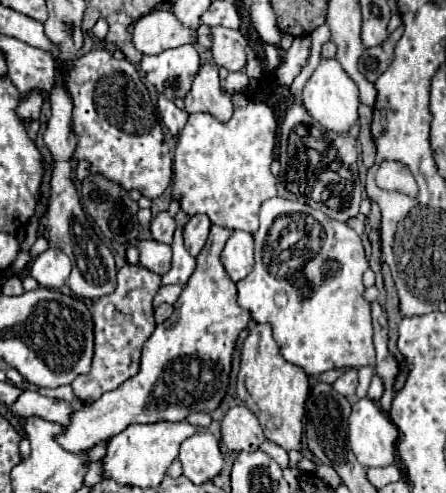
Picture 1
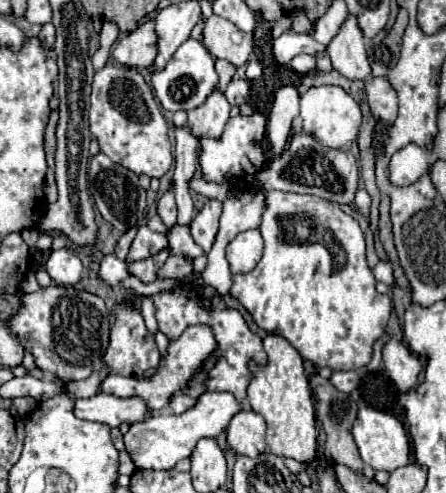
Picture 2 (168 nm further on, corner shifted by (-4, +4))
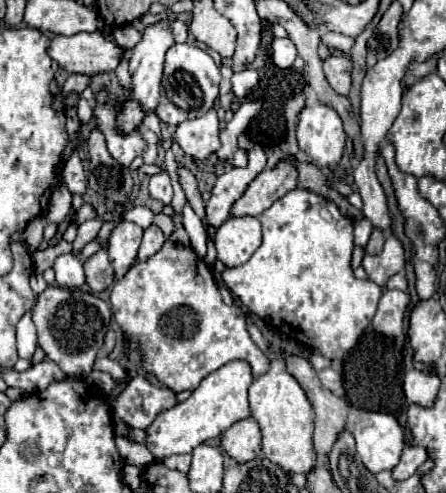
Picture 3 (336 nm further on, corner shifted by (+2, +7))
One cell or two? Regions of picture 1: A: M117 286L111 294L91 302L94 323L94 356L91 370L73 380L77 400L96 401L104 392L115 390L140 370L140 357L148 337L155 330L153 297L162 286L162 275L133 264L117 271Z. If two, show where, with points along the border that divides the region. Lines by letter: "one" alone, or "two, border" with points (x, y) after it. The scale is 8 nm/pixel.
A: one

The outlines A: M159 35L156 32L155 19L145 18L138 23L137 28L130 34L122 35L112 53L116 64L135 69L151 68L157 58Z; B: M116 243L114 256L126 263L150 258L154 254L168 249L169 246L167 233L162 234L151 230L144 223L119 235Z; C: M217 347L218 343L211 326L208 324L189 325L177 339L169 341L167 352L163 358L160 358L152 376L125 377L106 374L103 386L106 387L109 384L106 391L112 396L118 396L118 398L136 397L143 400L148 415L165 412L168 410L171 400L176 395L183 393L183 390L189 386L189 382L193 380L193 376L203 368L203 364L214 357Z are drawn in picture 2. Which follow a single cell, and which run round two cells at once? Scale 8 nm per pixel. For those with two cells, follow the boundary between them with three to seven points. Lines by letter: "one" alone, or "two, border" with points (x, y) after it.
A: one
B: two, border (137, 228), (126, 253), (126, 260)
C: one

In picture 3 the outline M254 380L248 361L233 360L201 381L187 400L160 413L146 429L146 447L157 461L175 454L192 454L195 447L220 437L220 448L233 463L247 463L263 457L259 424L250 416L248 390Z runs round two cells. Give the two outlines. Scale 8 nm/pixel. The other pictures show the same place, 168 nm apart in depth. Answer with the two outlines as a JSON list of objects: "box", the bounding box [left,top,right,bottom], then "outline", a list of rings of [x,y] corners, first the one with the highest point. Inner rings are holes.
[{"box":[146,360,254,461],"outline":[[[233,360],[201,381],[187,400],[160,413],[146,429],[146,447],[157,461],[175,454],[192,454],[195,447],[220,437],[231,425],[250,417],[248,390],[254,380],[248,361]]]},{"box":[220,416,263,463],"outline":[[[251,416],[231,425],[220,438],[220,448],[233,463],[247,463],[263,457],[261,430]]]}]

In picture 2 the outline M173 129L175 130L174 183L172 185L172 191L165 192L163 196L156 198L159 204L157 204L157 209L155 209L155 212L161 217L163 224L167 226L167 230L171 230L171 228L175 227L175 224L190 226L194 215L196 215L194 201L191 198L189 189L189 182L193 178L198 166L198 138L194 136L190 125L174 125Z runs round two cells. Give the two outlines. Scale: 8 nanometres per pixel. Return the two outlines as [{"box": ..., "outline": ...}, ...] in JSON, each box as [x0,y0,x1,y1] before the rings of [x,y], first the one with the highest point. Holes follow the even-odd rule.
[{"box":[173,125,198,226],"outline":[[[174,125],[174,183],[173,195],[178,209],[177,223],[190,226],[196,210],[191,198],[189,182],[198,166],[198,138],[194,136],[190,125]]]},{"box":[155,191,178,230],"outline":[[[173,191],[165,192],[163,196],[156,198],[156,201],[159,201],[159,204],[157,204],[155,212],[161,217],[163,224],[167,226],[167,230],[171,230],[171,228],[175,227],[175,224],[178,224],[178,209]]]}]

